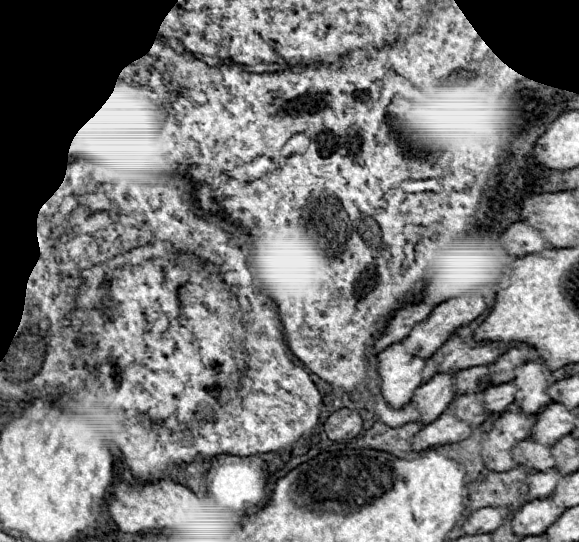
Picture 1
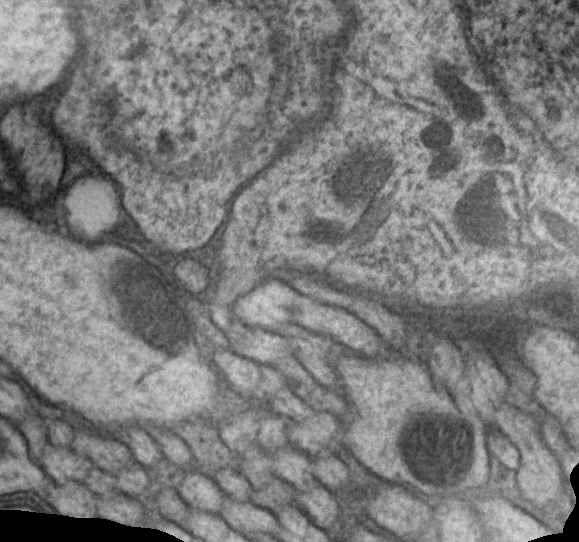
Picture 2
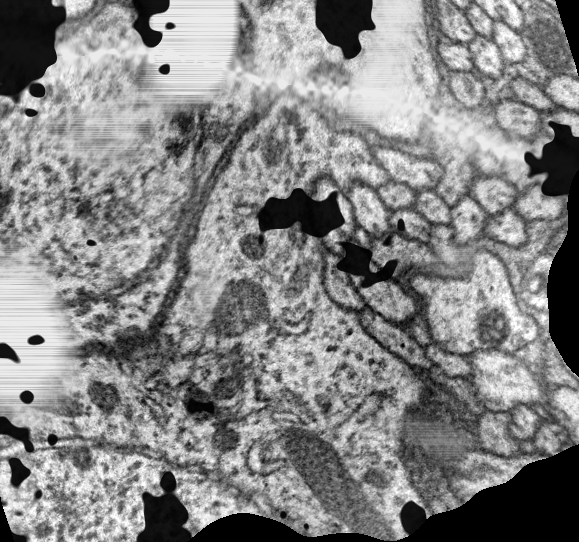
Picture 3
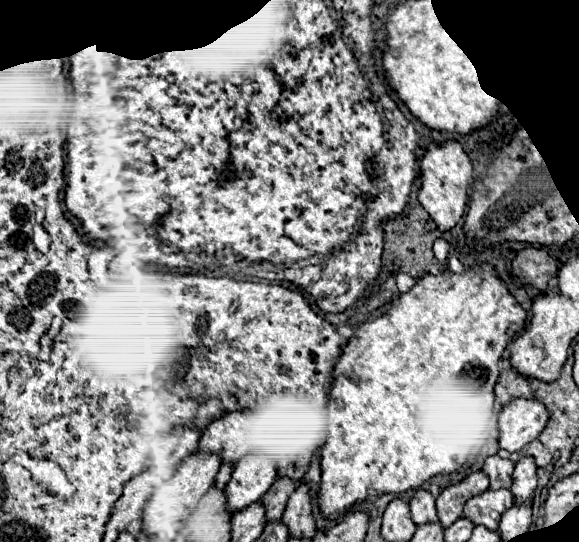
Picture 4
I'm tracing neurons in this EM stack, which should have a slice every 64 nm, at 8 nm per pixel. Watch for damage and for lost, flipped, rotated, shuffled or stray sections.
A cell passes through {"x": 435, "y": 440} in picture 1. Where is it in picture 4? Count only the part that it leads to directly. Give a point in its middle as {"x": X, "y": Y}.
{"x": 297, "y": 513}

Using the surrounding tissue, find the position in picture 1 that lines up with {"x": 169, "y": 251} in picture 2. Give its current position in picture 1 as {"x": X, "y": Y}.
{"x": 311, "y": 435}

